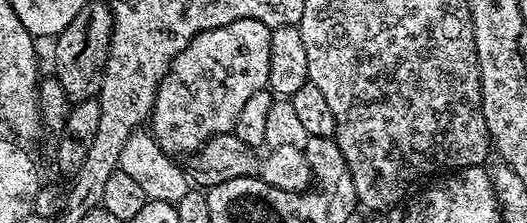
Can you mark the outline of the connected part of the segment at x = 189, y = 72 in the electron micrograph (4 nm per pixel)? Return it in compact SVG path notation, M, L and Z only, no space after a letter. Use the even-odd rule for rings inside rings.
M241 18L237 22L229 22L229 26L221 26L213 30L205 30L201 34L194 36L185 46L177 58L173 58L171 68L164 74L163 81L159 84L159 89L155 95L155 105L149 117L149 131L155 137L155 143L161 146L161 150L175 158L183 158L192 152L196 152L206 140L211 140L215 136L220 136L226 132L231 132L237 122L237 114L241 114L245 102L249 102L252 94L264 91L267 88L267 79L269 78L269 38L271 29L266 24L257 22L253 18Z

